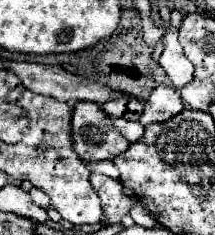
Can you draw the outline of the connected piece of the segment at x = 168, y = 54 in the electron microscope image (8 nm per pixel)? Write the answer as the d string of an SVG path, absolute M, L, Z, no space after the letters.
M174 27L166 29L164 43L166 43L166 49L158 63L168 73L174 87L184 87L186 83L190 83L194 79L194 69L182 51L182 45L178 41L178 31Z

